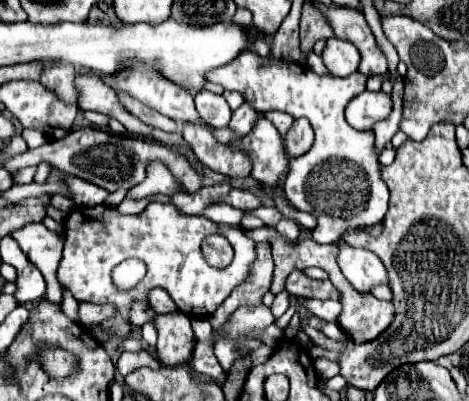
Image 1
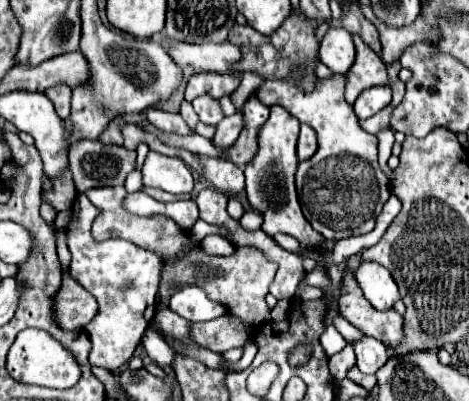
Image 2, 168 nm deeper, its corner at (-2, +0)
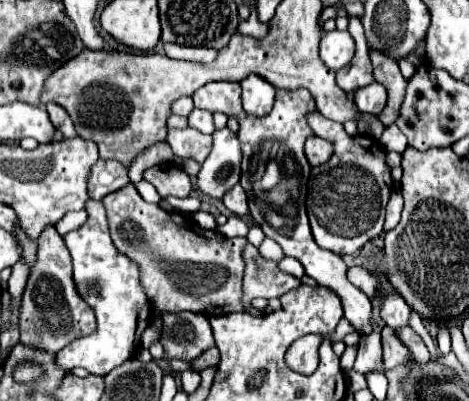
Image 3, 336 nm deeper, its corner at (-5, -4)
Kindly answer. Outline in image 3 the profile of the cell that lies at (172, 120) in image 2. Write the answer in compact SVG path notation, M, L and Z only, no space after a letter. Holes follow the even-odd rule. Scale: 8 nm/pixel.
M193 127L171 129L167 143L177 157L191 157L199 163L203 163L207 159L207 153L211 151L211 135L203 135Z

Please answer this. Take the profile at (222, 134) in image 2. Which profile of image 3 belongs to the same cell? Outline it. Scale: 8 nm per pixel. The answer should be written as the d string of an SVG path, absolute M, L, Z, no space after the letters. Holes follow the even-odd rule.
M229 127L213 131L213 149L197 175L199 189L213 199L221 199L227 189L239 183L239 165L241 143L237 133Z

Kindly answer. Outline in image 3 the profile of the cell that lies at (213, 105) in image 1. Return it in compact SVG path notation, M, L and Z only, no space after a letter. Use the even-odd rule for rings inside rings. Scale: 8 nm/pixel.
M193 109L193 113L189 115L189 127L199 129L201 133L213 133L215 131L213 113L209 113L205 109Z

